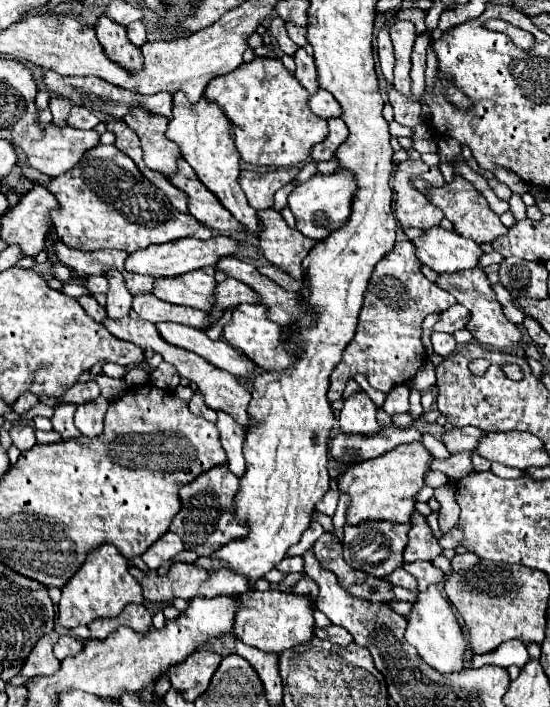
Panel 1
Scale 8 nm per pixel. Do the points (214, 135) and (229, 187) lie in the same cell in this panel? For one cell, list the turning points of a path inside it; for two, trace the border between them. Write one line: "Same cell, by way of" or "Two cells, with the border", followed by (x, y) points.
Same cell, by way of (206, 160)

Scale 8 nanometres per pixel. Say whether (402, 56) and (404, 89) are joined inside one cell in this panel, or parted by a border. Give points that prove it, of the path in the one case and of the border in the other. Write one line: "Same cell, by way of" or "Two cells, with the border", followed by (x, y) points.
Same cell, by way of (401, 74)

